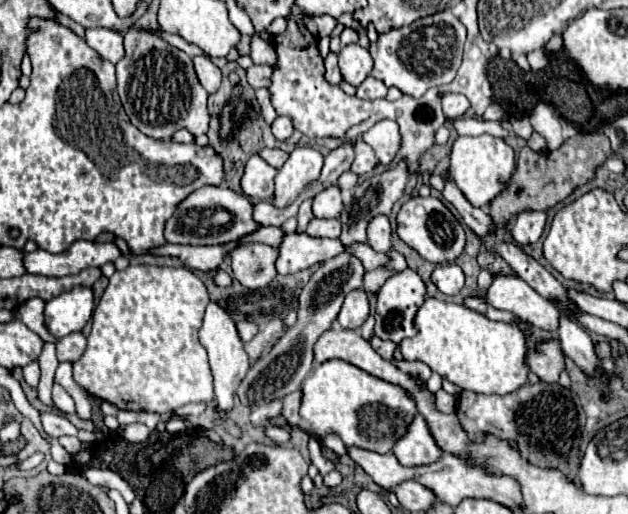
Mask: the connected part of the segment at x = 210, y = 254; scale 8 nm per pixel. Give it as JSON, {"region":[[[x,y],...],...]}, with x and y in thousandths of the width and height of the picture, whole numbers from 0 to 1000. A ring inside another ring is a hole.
{"region":[[[264,473],[258,481],[248,481],[242,492],[283,500],[303,523],[341,527],[354,512],[357,496],[373,484],[373,477],[376,473],[354,477],[354,481],[306,481],[306,477],[274,477],[274,473]]]}

